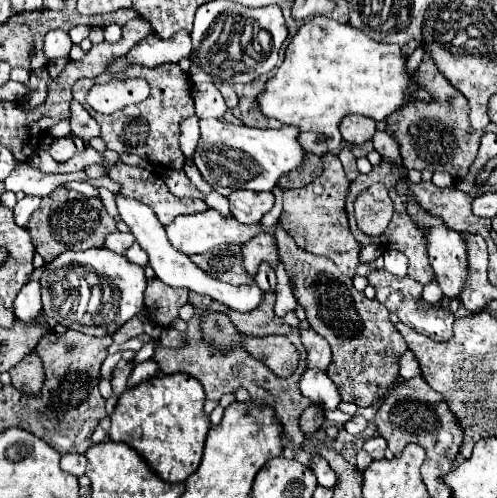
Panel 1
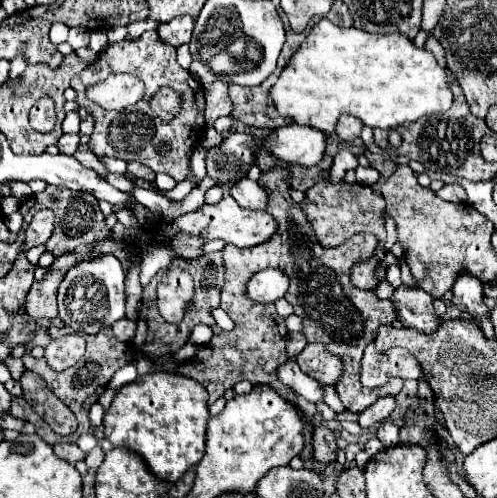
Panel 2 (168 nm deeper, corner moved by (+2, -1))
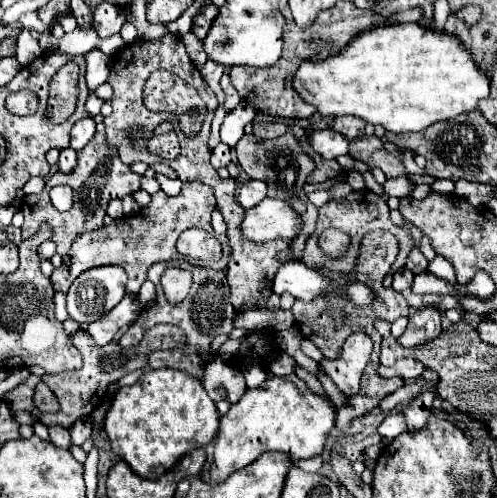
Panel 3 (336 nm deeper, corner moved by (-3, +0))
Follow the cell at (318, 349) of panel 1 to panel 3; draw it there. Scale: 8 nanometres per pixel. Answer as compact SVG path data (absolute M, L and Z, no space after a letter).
M355 332L345 340L339 358L335 360L323 358L319 366L345 396L353 396L359 392L359 378L369 362L371 348L373 348L371 338L365 332Z

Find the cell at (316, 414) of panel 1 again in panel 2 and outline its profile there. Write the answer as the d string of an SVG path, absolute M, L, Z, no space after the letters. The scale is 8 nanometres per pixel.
M316 427L314 431L314 459L320 463L336 463L338 447L332 431L328 427Z

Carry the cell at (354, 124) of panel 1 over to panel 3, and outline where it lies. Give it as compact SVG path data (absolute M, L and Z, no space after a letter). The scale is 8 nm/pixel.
M337 116L331 122L331 128L343 136L347 136L349 140L355 140L359 136L363 136L365 132L365 122L357 116Z

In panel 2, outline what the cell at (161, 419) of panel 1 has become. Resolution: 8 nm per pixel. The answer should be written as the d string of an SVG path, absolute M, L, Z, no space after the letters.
M152 371L118 389L116 397L110 403L110 409L104 415L104 435L114 447L124 447L140 455L146 461L148 469L152 469L150 473L154 473L156 477L164 481L178 481L188 469L198 465L204 457L208 419L208 393L204 393L200 383L184 375Z

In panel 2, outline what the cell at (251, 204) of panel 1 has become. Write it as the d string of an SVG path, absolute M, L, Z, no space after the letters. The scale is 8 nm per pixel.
M248 177L240 179L230 189L230 195L244 209L266 209L266 203L268 203L268 195L264 193L264 189L256 181L252 181Z

